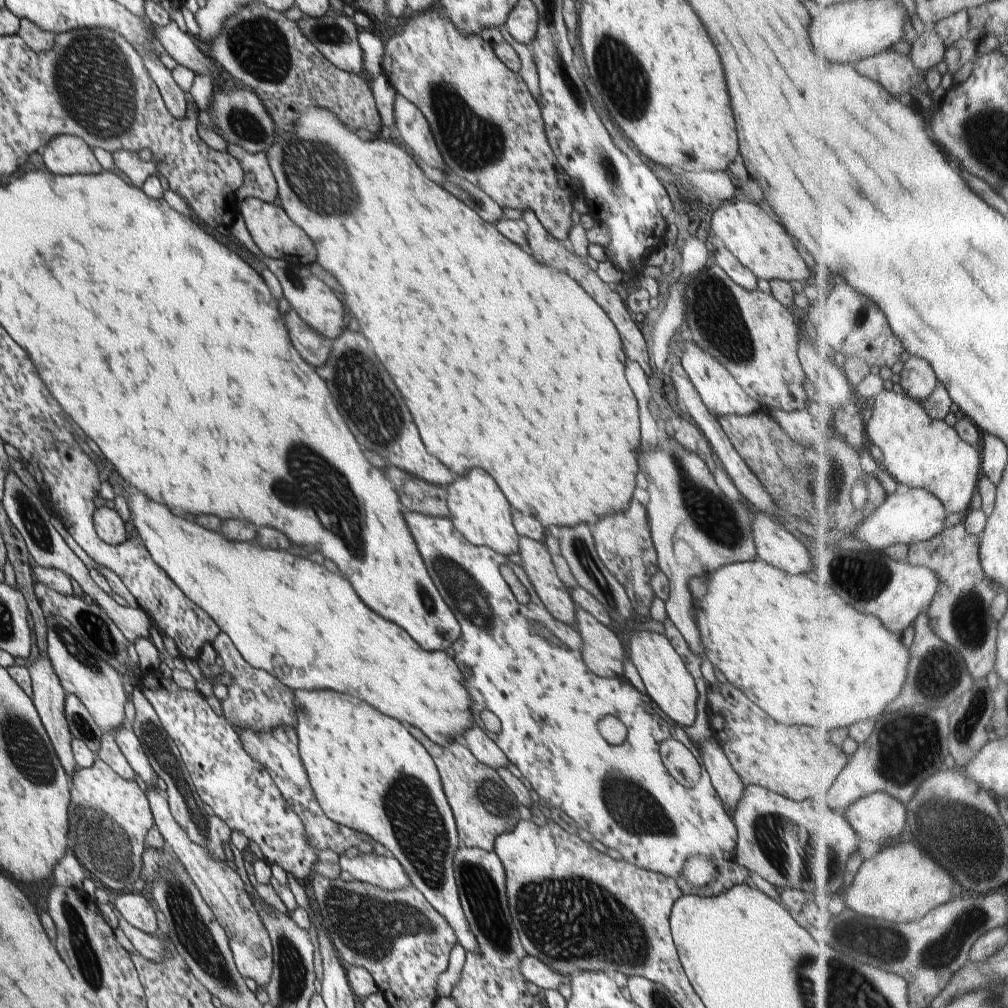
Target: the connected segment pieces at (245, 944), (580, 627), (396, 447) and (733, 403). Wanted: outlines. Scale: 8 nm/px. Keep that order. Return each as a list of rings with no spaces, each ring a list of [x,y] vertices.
[[[161,784],[148,787],[145,793],[160,834],[170,844],[177,860],[187,870],[199,888],[202,898],[224,927],[240,974],[244,978],[252,978],[259,988],[266,987],[273,973],[273,944],[266,927],[260,920],[255,904],[250,901],[244,881],[240,879],[236,870],[227,865],[227,861],[212,856],[210,851],[191,840],[185,828],[182,828],[173,817]]]
[[[577,607],[575,617],[575,628],[583,640],[586,666],[599,677],[624,678],[624,661],[628,656],[618,635],[580,607]]]
[[[346,328],[340,336],[333,339],[328,362],[318,368],[318,374],[326,380],[330,392],[338,394],[334,396],[334,400],[338,400],[338,412],[342,412],[350,432],[364,448],[378,452],[380,456],[390,460],[388,464],[400,467],[430,484],[448,486],[457,479],[458,476],[438,460],[438,457],[426,452],[426,446],[418,436],[406,402],[394,386],[386,368],[382,388],[382,364],[362,332],[350,332],[350,328]]]
[[[683,337],[683,343],[684,351],[681,365],[696,387],[707,409],[715,417],[718,415],[748,416],[761,410],[761,404],[744,392],[735,376],[712,353],[703,349],[698,343],[688,340],[687,337]]]

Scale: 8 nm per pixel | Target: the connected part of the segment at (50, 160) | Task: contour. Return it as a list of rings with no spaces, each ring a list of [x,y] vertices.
[[[54,137],[41,154],[46,168],[57,175],[95,175],[104,169],[92,149],[80,137]]]

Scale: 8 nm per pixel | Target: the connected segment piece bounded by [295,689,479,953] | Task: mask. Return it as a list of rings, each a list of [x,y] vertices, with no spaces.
[[[330,689],[295,691],[299,755],[312,790],[326,816],[335,823],[368,834],[392,852],[416,887],[436,912],[446,919],[457,942],[466,951],[479,953],[479,944],[464,916],[454,874],[454,857],[461,841],[441,778],[430,753],[416,740],[406,725],[382,714],[358,697]]]

